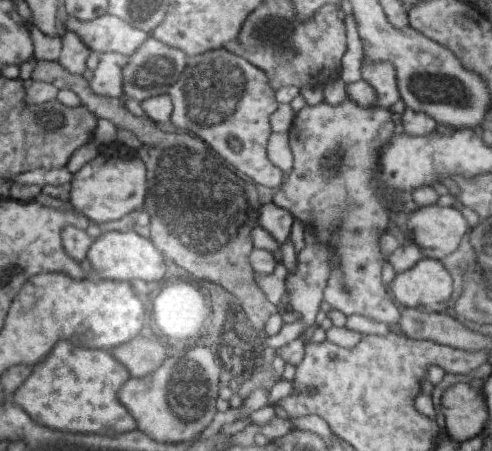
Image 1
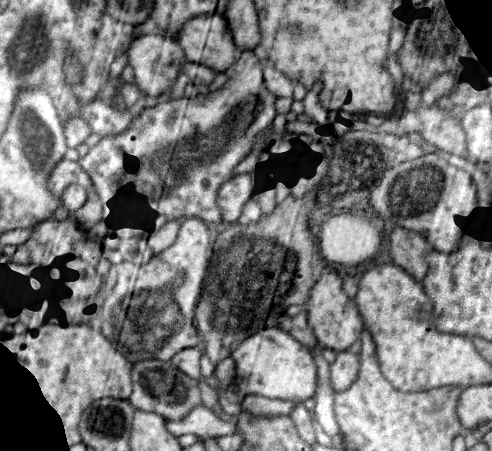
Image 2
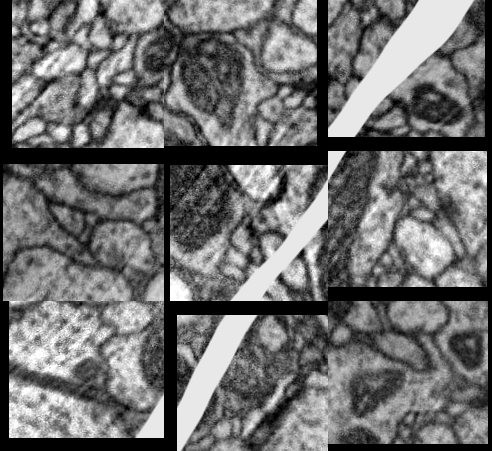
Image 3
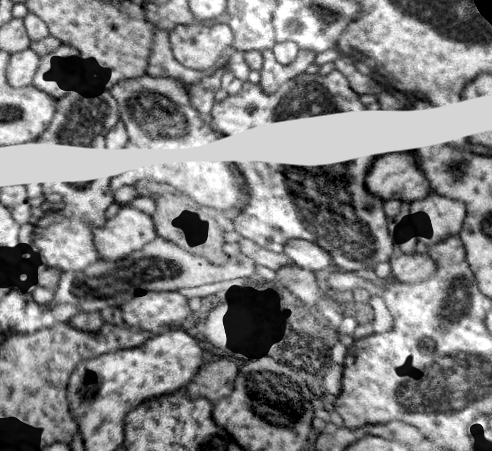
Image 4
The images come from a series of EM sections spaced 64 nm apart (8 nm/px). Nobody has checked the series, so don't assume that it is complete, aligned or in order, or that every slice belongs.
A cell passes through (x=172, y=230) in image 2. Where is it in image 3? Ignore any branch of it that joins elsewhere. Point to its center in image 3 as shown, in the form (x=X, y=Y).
(x=263, y=128)

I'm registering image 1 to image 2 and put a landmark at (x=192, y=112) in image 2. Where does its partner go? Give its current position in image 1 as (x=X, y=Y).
(x=372, y=235)

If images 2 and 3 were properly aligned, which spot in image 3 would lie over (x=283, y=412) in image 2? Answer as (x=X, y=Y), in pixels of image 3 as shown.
(x=83, y=127)

